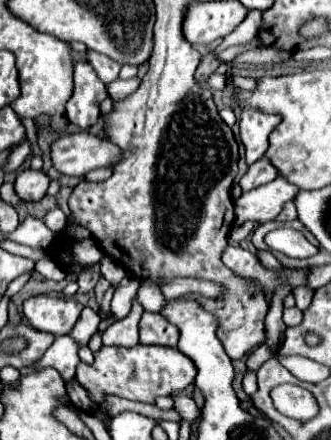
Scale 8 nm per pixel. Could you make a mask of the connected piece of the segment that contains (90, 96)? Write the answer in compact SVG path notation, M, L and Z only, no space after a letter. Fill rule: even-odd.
M75 63L73 79L75 89L67 101L67 119L79 129L89 129L101 117L99 103L107 99L107 89L89 63Z

